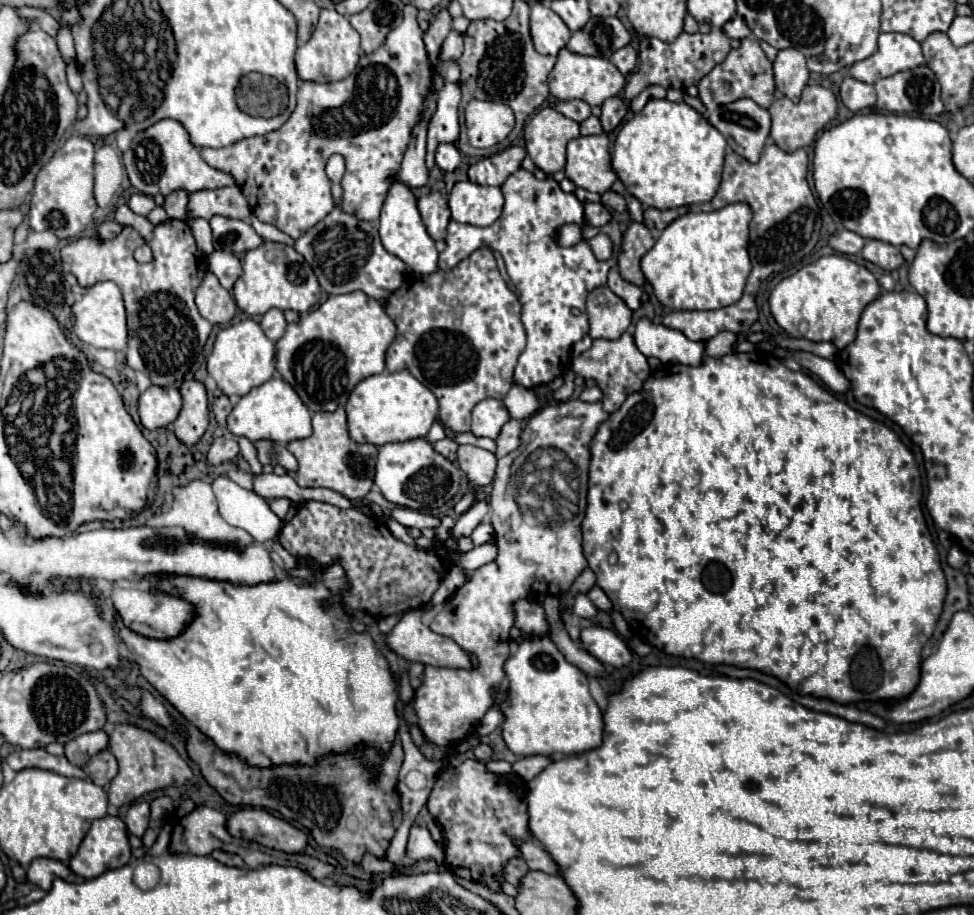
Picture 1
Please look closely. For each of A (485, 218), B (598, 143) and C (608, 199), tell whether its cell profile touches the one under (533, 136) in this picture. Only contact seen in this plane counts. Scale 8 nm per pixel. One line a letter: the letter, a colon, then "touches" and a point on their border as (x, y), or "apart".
A: apart
B: touches (565, 151)
C: apart

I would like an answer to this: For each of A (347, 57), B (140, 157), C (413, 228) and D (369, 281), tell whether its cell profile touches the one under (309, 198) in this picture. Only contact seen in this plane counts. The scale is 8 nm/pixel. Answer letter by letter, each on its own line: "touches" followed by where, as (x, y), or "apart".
A: touches (334, 80)
B: touches (216, 167)
C: touches (383, 201)
D: touches (357, 217)

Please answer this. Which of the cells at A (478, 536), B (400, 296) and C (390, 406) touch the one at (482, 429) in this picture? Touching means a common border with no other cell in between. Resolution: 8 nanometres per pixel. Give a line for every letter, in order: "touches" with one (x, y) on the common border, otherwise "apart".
A: apart
B: touches (476, 404)
C: apart

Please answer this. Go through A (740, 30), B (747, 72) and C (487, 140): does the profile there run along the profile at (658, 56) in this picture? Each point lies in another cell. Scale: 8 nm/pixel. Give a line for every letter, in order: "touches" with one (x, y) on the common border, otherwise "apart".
A: touches (725, 33)
B: touches (714, 66)
C: apart

